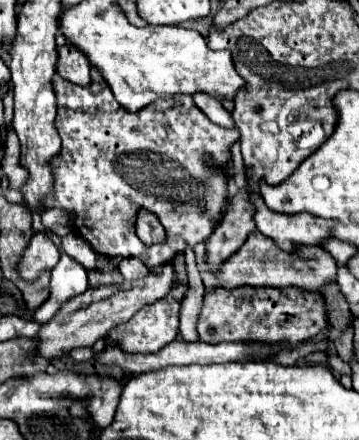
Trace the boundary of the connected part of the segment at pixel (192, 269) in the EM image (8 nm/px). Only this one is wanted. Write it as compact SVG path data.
M192 247L184 249L186 255L186 275L188 275L188 291L182 299L182 311L180 311L180 337L184 341L198 341L196 333L196 319L202 307L202 297L204 297L204 287L202 287L202 277L198 275L198 265L196 265L196 255Z

